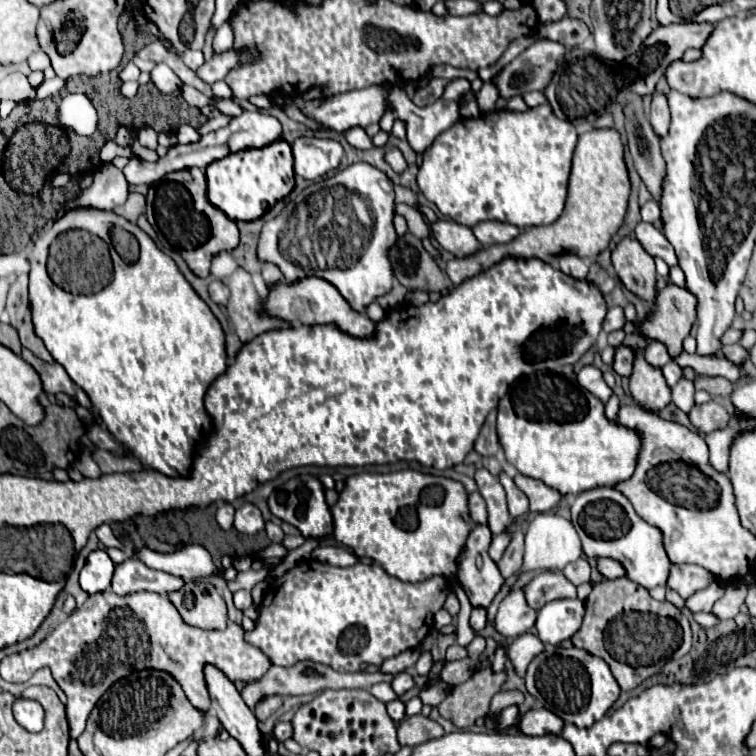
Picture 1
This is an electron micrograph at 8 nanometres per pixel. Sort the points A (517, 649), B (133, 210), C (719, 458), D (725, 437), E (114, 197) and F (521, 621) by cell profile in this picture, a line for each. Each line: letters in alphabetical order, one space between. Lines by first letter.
A
B
C D
E
F

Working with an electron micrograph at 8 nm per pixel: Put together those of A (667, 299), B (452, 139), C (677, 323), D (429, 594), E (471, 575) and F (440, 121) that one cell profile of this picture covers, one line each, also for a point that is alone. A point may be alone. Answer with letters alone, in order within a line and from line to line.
A C
B
D
E
F

